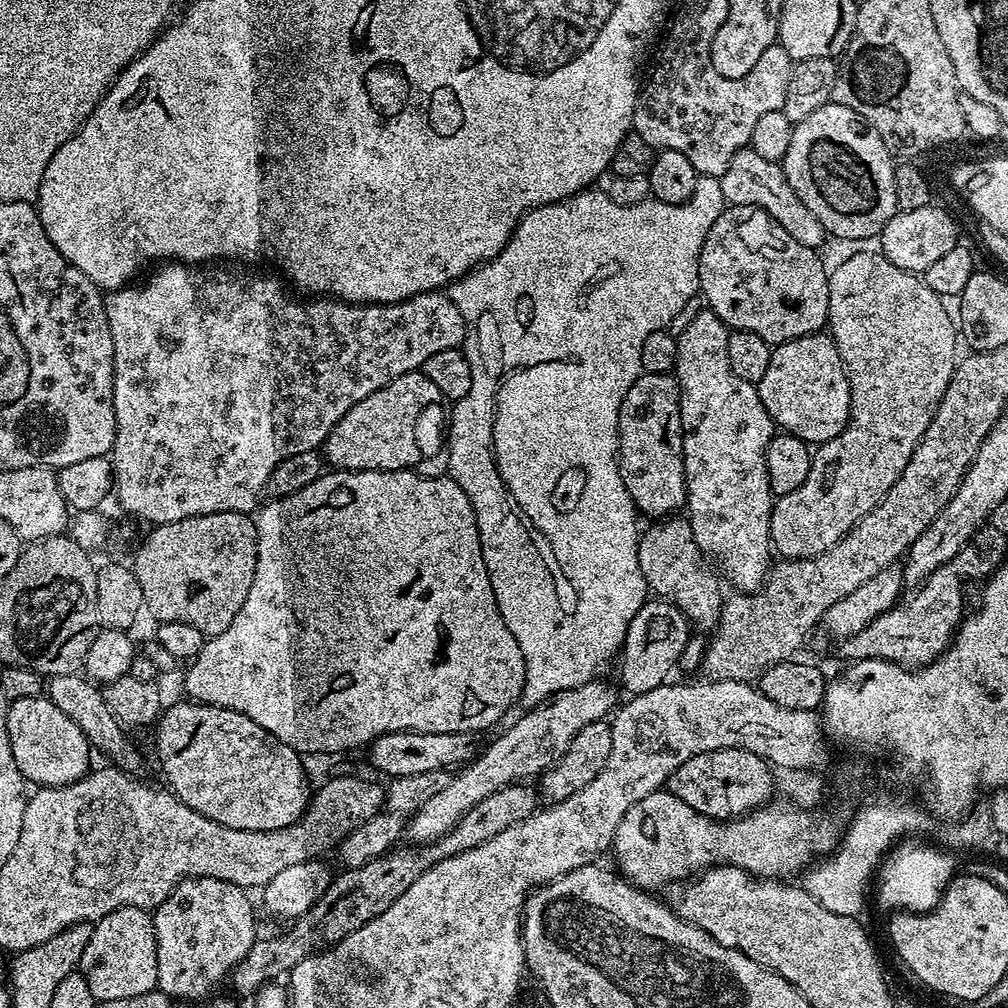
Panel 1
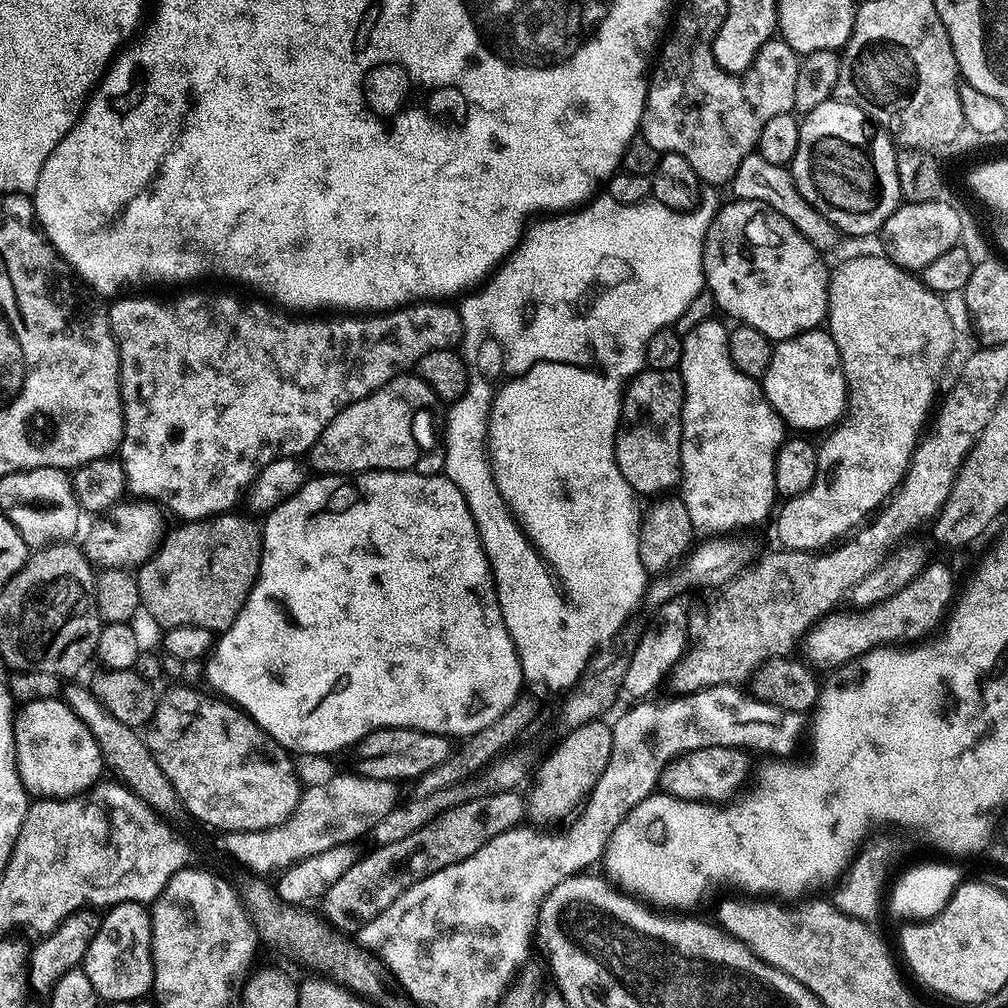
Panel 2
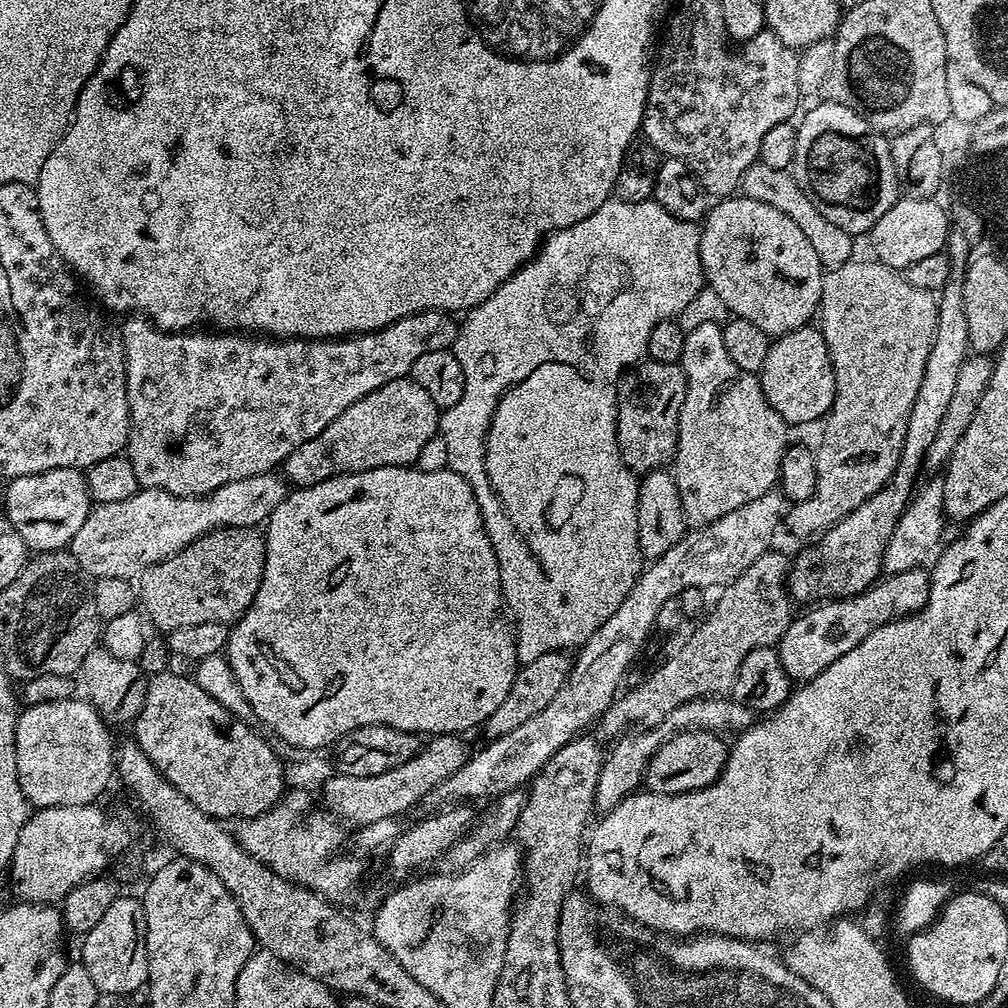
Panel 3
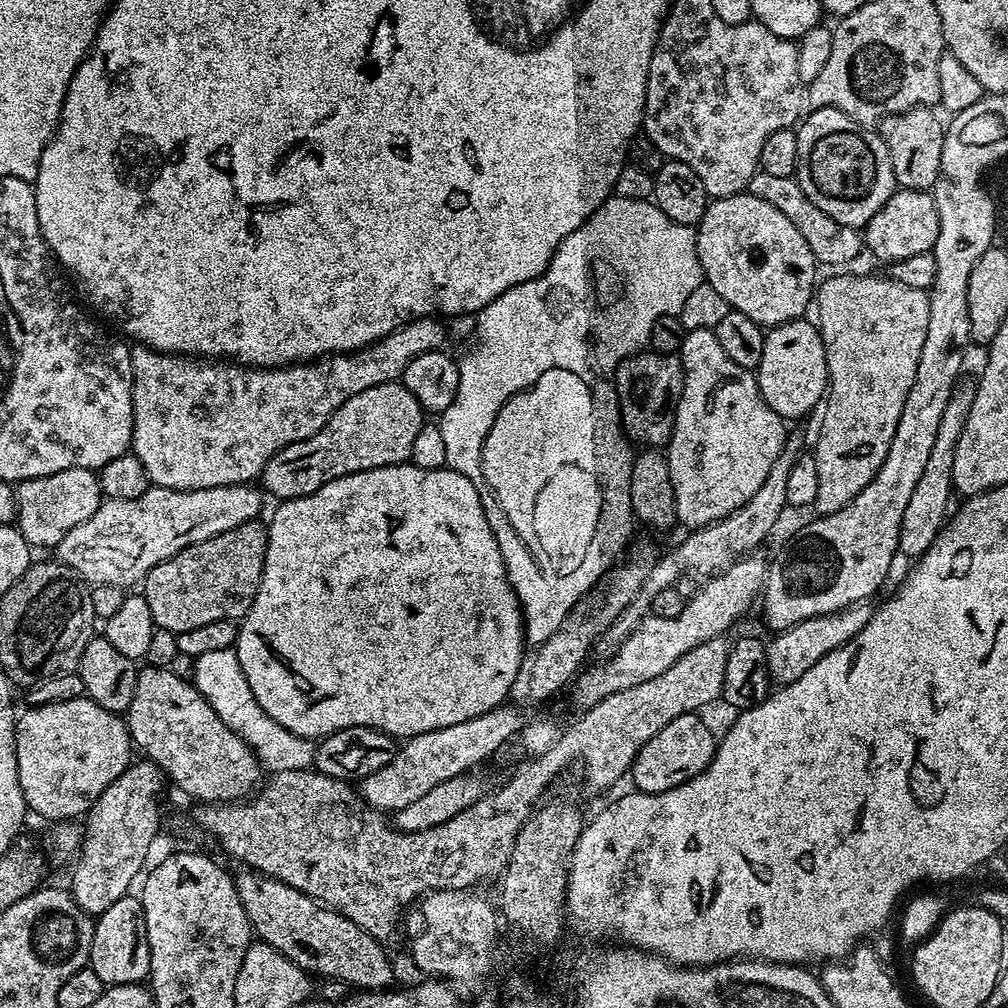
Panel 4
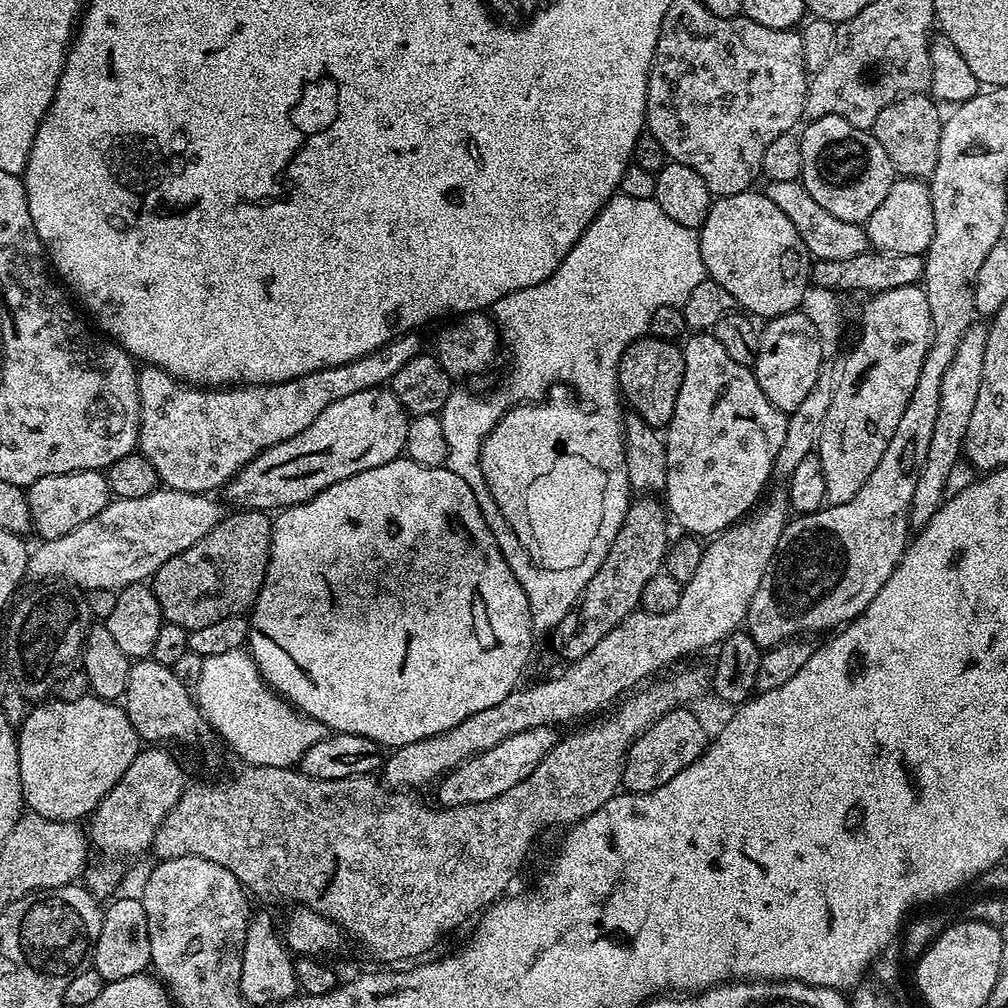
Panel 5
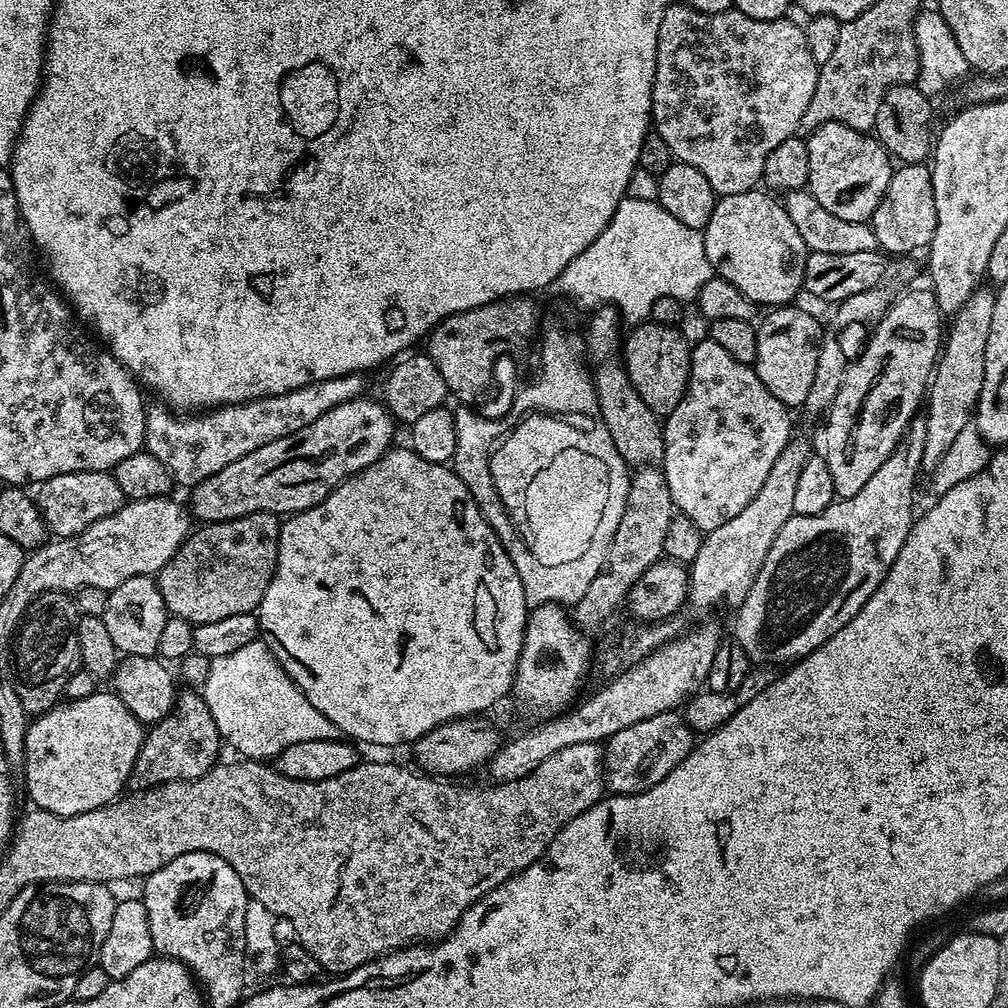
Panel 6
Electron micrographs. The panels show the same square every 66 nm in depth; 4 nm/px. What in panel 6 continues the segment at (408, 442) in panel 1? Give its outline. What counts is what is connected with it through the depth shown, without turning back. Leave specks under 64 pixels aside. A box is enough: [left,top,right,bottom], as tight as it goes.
[190,398,397,524]

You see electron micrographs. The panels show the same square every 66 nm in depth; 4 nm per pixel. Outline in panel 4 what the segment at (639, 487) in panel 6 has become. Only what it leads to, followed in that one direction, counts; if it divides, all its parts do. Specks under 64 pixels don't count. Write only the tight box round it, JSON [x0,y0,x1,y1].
[508,540,658,705]

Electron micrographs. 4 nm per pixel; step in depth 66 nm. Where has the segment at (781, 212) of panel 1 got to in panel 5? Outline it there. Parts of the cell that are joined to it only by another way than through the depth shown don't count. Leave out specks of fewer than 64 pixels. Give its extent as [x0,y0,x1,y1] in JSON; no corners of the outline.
[766,180,869,260]

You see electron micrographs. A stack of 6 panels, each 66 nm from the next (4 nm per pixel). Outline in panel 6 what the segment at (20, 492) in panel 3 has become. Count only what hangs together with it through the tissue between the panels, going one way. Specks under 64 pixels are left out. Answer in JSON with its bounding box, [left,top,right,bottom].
[38,471,126,538]

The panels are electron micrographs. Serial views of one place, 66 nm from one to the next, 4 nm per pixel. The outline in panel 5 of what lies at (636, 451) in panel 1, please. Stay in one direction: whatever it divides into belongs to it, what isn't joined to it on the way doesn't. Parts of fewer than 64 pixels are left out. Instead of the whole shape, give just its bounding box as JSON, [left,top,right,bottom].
[616,334,684,430]

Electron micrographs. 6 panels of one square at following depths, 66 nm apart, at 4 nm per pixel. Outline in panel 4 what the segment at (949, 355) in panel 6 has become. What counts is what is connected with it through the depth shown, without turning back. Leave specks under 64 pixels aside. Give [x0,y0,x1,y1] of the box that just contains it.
[898,383,975,558]

